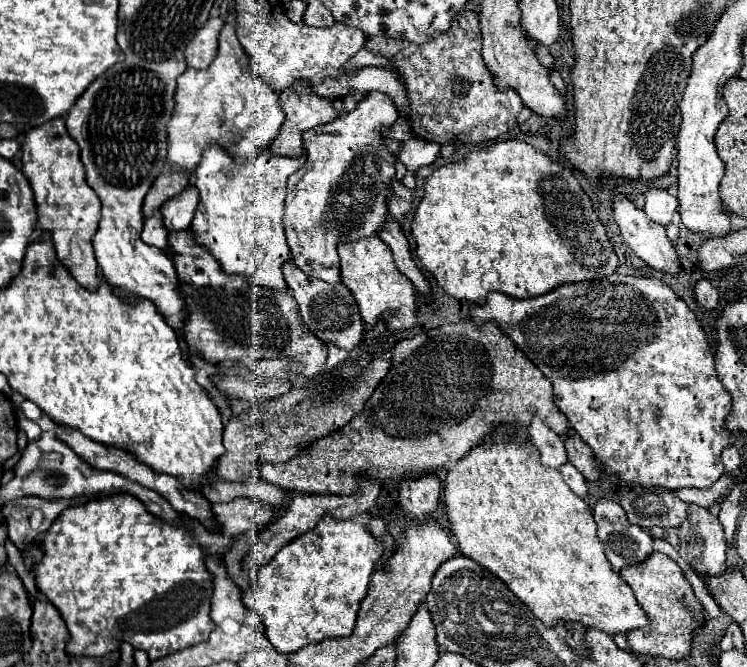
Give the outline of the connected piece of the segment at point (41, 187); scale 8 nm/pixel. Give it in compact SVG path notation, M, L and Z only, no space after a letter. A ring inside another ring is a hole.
M64 119L48 121L26 133L22 143L22 171L34 191L38 227L42 233L52 235L58 263L66 267L82 287L94 291L100 285L98 263L92 247L92 237L98 231L100 221L100 199L92 189L88 189L84 165L80 163L80 149L68 135Z

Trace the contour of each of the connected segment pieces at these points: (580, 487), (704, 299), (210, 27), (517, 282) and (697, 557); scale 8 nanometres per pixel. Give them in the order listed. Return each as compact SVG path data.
M566 463L566 465L560 467L560 473L562 473L566 485L568 485L580 499L588 501L588 487L586 487L584 477L578 473L578 469L576 469L572 463Z
M698 281L696 287L694 287L694 295L696 295L696 301L706 309L706 311L712 311L718 307L718 291L708 283L708 281Z
M210 17L206 25L196 33L196 37L186 47L188 67L208 69L218 51L218 33L224 25L222 17Z
M502 141L502 143L494 143L490 147L482 147L478 151L472 151L470 155L466 155L466 159L444 165L440 169L436 169L424 183L424 199L420 201L416 215L414 215L414 223L412 223L412 235L416 241L416 255L422 263L422 267L426 267L426 271L430 271L436 279L436 283L454 299L458 301L468 301L474 305L482 305L486 301L486 295L490 291L500 291L506 293L512 299L532 299L544 293L550 293L550 289L558 289L560 285L570 285L570 283L580 283L580 281L592 281L592 279L600 279L602 275L612 275L618 269L618 257L614 253L614 247L610 243L610 239L606 237L606 229L600 223L590 197L586 195L586 191L580 187L580 181L576 179L576 175L572 173L572 169L562 167L560 163L552 161L548 155L544 155L542 151L534 149L528 143L522 141Z
M688 503L688 521L678 527L680 557L696 573L720 575L726 561L722 523L708 509Z

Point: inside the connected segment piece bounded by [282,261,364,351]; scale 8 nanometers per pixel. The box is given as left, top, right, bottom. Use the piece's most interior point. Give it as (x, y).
(329, 311)

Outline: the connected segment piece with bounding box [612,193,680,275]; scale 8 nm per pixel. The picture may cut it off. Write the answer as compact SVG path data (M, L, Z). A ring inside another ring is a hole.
M614 193L612 209L614 209L614 221L618 223L620 233L626 241L626 245L634 251L634 255L638 255L642 261L646 261L652 269L658 269L658 271L664 271L670 275L680 273L680 261L678 261L676 249L670 243L670 239L666 237L666 229L662 225L656 225L654 221L650 221L646 217L646 213L642 209L638 209L628 195L622 195L622 193Z

